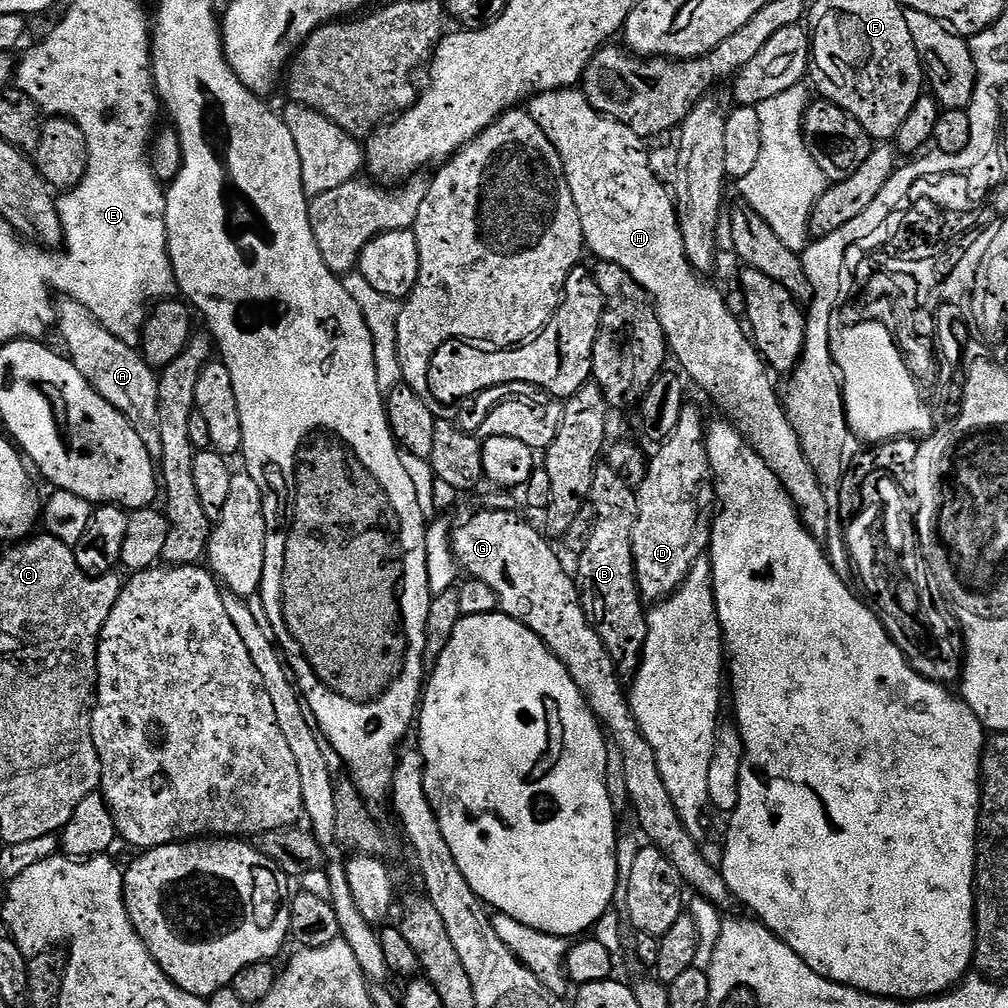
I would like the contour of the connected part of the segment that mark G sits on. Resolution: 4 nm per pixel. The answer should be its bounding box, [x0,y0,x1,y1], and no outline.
[451,507,734,909]

